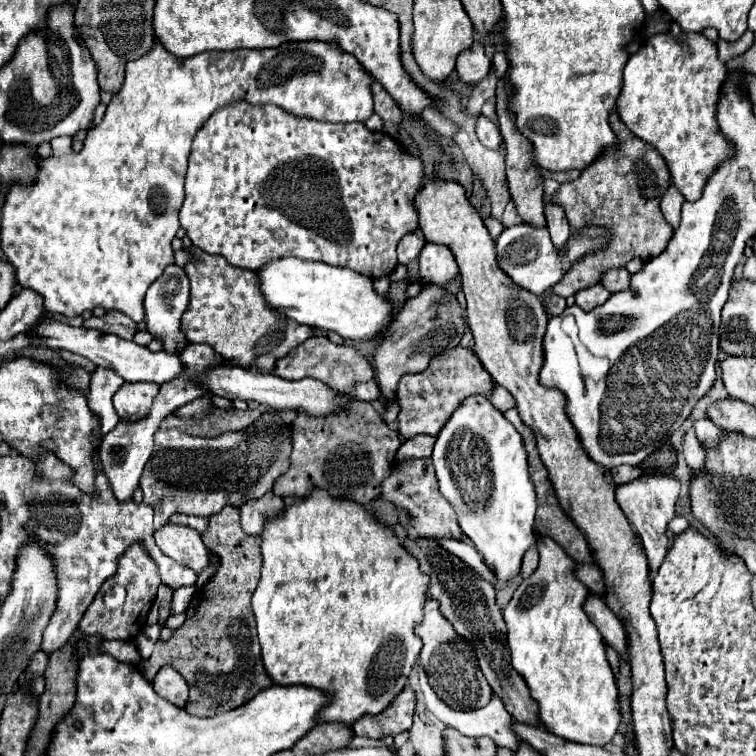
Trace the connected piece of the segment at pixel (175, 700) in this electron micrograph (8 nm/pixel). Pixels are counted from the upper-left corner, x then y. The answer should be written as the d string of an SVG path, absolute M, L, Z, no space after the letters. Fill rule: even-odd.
M163 666L157 676L153 678L153 688L159 696L163 696L165 700L169 700L171 704L183 708L187 698L189 698L189 686L183 680L183 676L171 668L171 666Z

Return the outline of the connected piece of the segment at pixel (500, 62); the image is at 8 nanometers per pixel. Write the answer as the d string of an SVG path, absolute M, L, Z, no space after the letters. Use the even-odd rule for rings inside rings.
M498 51L492 58L492 66L496 72L498 80L504 77L505 73L509 71L509 60L504 51ZM493 63L495 66L493 66Z

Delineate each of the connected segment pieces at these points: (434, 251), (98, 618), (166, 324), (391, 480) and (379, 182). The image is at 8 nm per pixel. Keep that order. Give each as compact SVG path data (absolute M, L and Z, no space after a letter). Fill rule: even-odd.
M425 242L419 254L417 274L423 288L431 284L447 288L447 284L459 274L459 268L451 250L447 250L443 244Z
M135 544L131 546L119 560L119 568L115 572L115 576L107 578L101 586L101 590L97 592L95 600L89 604L87 612L83 614L81 622L79 622L79 630L85 634L85 636L99 636L103 640L135 640L135 636L145 628L145 622L147 622L147 614L155 602L155 594L157 594L157 588L159 588L161 580L159 580L159 570L155 564L151 564L151 558L147 556L147 552ZM115 584L121 584L127 588L127 600L121 608L117 610L109 610L105 608L103 604L103 596L105 592L115 586Z
M175 264L165 268L163 276L159 276L159 280L155 280L155 284L151 284L151 288L147 290L147 296L143 298L147 332L153 338L161 340L163 350L169 354L181 354L183 348L189 344L181 330L181 316L187 310L187 304L189 304L189 280L185 276L185 270Z
M409 458L409 460L399 460L391 468L391 476L383 480L381 488L381 498L389 504L393 504L397 510L405 510L409 514L409 526L411 526L411 536L415 538L461 538L461 528L455 516L455 510L443 494L439 492L435 470L431 464L431 458Z
M233 102L225 108L215 110L213 116L207 118L203 128L193 138L193 148L189 154L189 168L187 168L187 182L185 182L185 202L179 212L181 226L187 230L187 236L191 242L201 248L207 254L219 254L225 256L229 264L257 270L265 262L273 258L285 258L285 256L297 256L303 260L319 260L331 266L343 266L351 268L367 278L381 278L389 276L397 266L397 244L399 240L413 232L419 226L419 216L413 208L413 198L421 188L423 180L423 164L417 156L409 156L407 148L403 148L393 136L387 132L371 132L365 128L363 122L349 122L349 124L329 124L329 122L317 122L311 118L299 118L289 112L285 112L279 106L263 104L255 106L249 102Z

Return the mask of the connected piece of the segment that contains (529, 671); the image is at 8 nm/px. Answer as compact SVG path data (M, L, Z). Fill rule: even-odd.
M539 538L539 568L533 576L523 580L507 604L503 618L507 624L507 644L511 650L511 666L525 678L531 698L539 706L539 720L547 732L577 744L605 746L619 728L617 684L613 670L605 658L605 646L599 630L583 612L583 602L589 590L575 578L573 560L553 540Z

